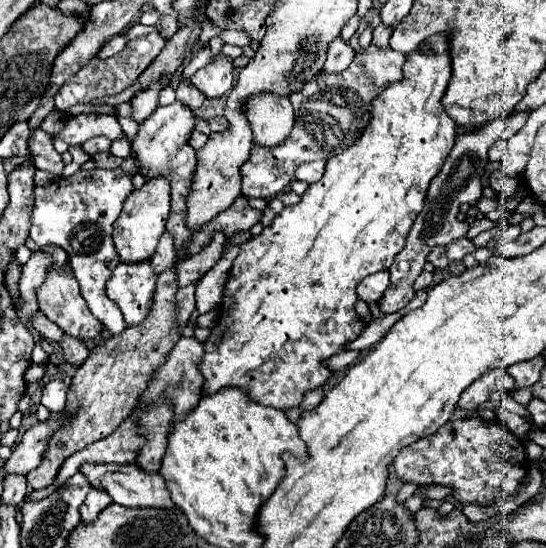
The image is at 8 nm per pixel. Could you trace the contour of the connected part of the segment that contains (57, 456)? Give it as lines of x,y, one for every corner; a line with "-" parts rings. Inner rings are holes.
174,265
158,275
154,301
148,317
140,325
126,327
122,333
112,335
110,339
98,343
90,351
88,359
78,367
76,375
72,377
72,387
68,389
68,403
66,403
66,409
74,413
74,421
70,421
66,429
54,433
54,437
46,447
42,463
26,475
34,491
46,489
54,481
60,465
72,453
84,449
86,445
102,437
108,437
126,419
126,415
132,413
134,403
154,379
154,371
166,361
166,353
170,353
170,349
182,337
174,305
176,291
178,291
178,277

